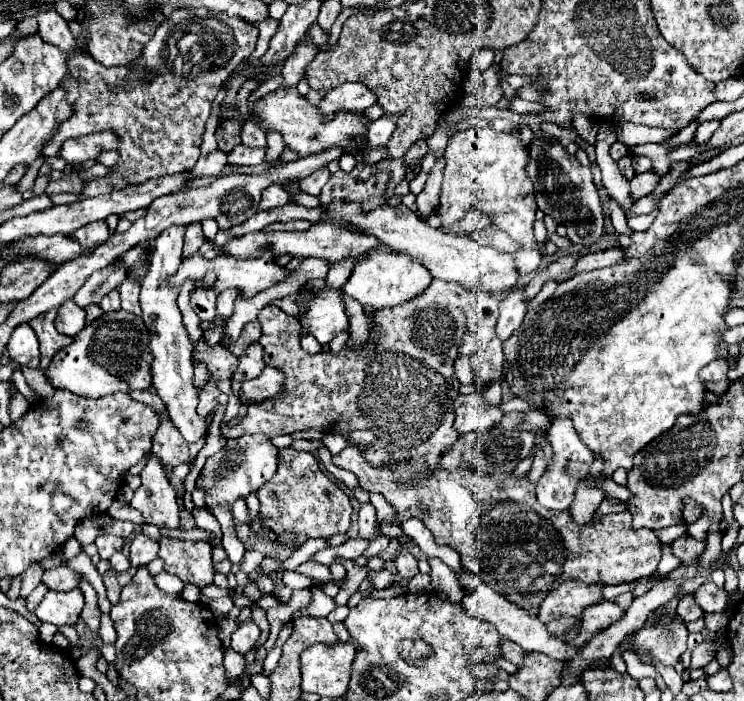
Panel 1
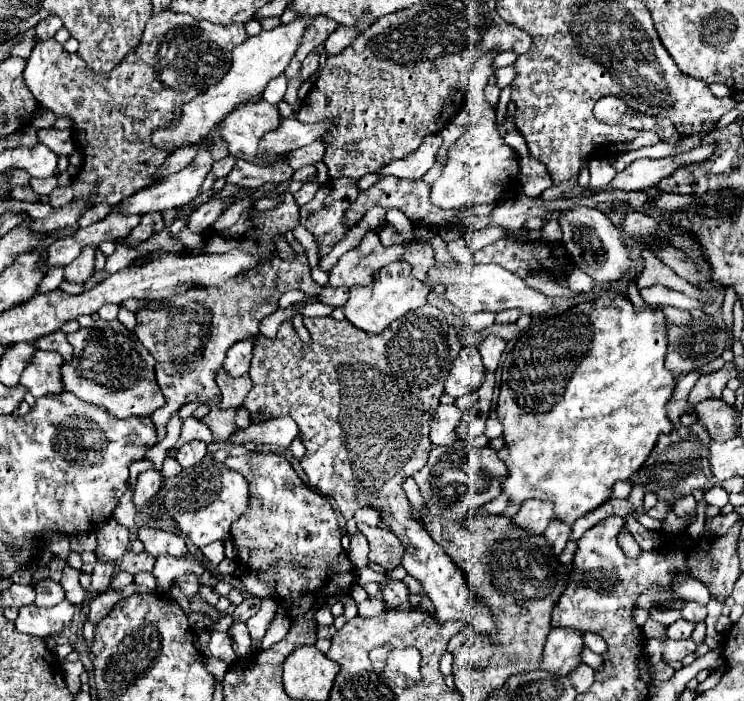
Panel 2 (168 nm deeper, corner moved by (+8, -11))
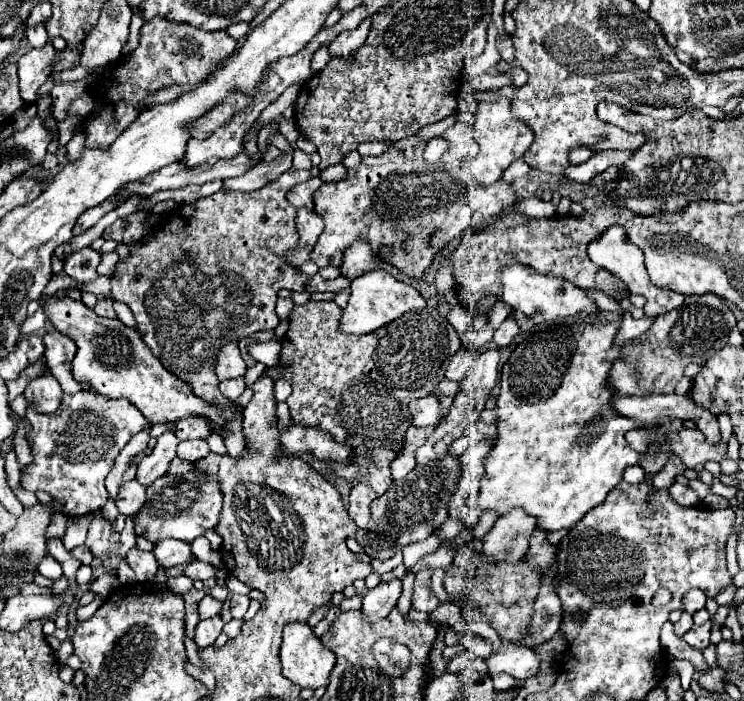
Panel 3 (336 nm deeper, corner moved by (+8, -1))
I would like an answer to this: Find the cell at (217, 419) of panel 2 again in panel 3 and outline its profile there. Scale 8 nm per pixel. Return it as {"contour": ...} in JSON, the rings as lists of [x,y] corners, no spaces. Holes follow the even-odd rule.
{"contour":[[[184,417],[174,425],[174,433],[178,441],[188,441],[188,439],[206,439],[212,429],[208,427],[208,421],[202,417]]]}

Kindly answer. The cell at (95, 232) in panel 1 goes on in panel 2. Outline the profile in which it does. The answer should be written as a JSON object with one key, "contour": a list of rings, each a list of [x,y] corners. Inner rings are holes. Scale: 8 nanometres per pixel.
{"contour":[[[84,247],[84,251],[64,267],[64,279],[74,283],[84,283],[94,275],[94,247]]]}

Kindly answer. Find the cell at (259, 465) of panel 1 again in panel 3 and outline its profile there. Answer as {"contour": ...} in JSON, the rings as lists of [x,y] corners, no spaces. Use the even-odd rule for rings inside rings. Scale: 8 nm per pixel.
{"contour":[[[188,471],[180,477],[164,475],[156,479],[148,489],[148,501],[134,515],[134,533],[146,537],[152,543],[162,539],[178,539],[192,543],[196,537],[204,535],[208,529],[214,529],[222,509],[222,493],[218,483],[208,479],[204,473]]]}

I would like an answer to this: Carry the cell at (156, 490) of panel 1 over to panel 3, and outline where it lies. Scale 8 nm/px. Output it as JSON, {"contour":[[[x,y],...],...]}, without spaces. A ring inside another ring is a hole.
{"contour":[[[164,539],[164,541],[156,543],[154,555],[156,555],[156,559],[158,559],[158,563],[160,563],[162,567],[174,567],[174,565],[188,563],[188,561],[192,559],[192,549],[190,549],[190,545],[184,543],[184,541]]]}

